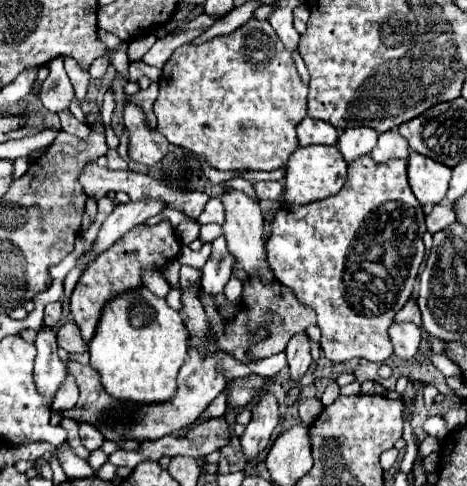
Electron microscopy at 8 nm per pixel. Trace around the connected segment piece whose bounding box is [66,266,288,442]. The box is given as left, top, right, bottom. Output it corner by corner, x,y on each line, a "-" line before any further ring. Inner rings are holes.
182,266
180,270
180,286
182,286
182,302
184,302
184,322
188,332
192,334
192,342
194,348
188,350
188,364
184,362
180,372
178,372
178,390
176,396
170,400
164,400
160,404
136,404
132,400
118,400
110,394
106,394
106,390
100,384
100,374
90,368
84,366
80,362
68,362
68,370
74,374
78,388
80,388
80,400
78,404
66,412
66,416
74,418
76,422
86,422
96,426
102,436
106,440
112,442
122,442
122,440
136,440
136,442
146,442
146,440
158,440
166,434
172,434
176,430
182,430
186,424
192,424
196,418
200,418
200,414
208,408
208,404
224,390
224,380
230,378
240,378
240,376
248,376
248,374
262,374
262,376
274,376
278,374
282,368
288,366
284,352
274,354
270,358
264,358
260,362
252,362
252,364
236,364
236,360
228,360
228,356
220,356
220,360
216,360
212,354
204,356
204,346
208,340
208,318
204,316
202,304
196,298
196,292
200,288
200,270
192,268
192,266
-
220,366
224,368
224,378
220,376

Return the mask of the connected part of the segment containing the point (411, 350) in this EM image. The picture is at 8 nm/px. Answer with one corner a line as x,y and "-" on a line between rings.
400,322
400,324
392,324
388,328
388,336
394,348
394,354
400,360
412,360
418,354
418,344
420,344
420,326
412,324
412,322

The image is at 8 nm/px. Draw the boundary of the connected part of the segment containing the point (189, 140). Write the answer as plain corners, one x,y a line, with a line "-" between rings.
248,20
244,26
240,26
238,30
234,30
232,34
226,34
226,36
216,36
214,40
210,42
204,42
200,46
180,46
168,60
168,64
164,66
164,72
162,72
162,78
160,78
160,94
158,94
158,100
154,104
154,114
158,118
158,130
160,134
164,134
168,138
170,144
174,146
180,146
180,148
186,148
190,150
192,154
196,156
204,156
204,160
216,168
216,170
278,170
278,168
284,168
286,166
286,160
290,158
290,154
298,148
298,138
296,138
296,126
300,124
300,120
306,116
306,110
308,110
308,84
304,84
300,80
300,74
294,66
294,60
290,56
290,52
284,48
282,40
278,38
278,34
274,32
274,28
264,20

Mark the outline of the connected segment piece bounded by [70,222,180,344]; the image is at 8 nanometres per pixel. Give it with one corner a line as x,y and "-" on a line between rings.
162,222
156,226
142,224
140,228
132,228
132,232
126,232
120,240
116,240
116,244
112,244
112,248
108,248
108,252
100,254
94,260
96,264
86,268
86,272
82,274
82,278
78,280
78,284
70,296
72,320
78,324
80,334
84,336
84,342
88,344
92,340
98,318
100,318
100,310
112,296
138,288
142,284
142,278
140,278
142,268
148,268
148,266
162,268
168,260
178,256
178,250
180,250
180,242
176,238
172,224

